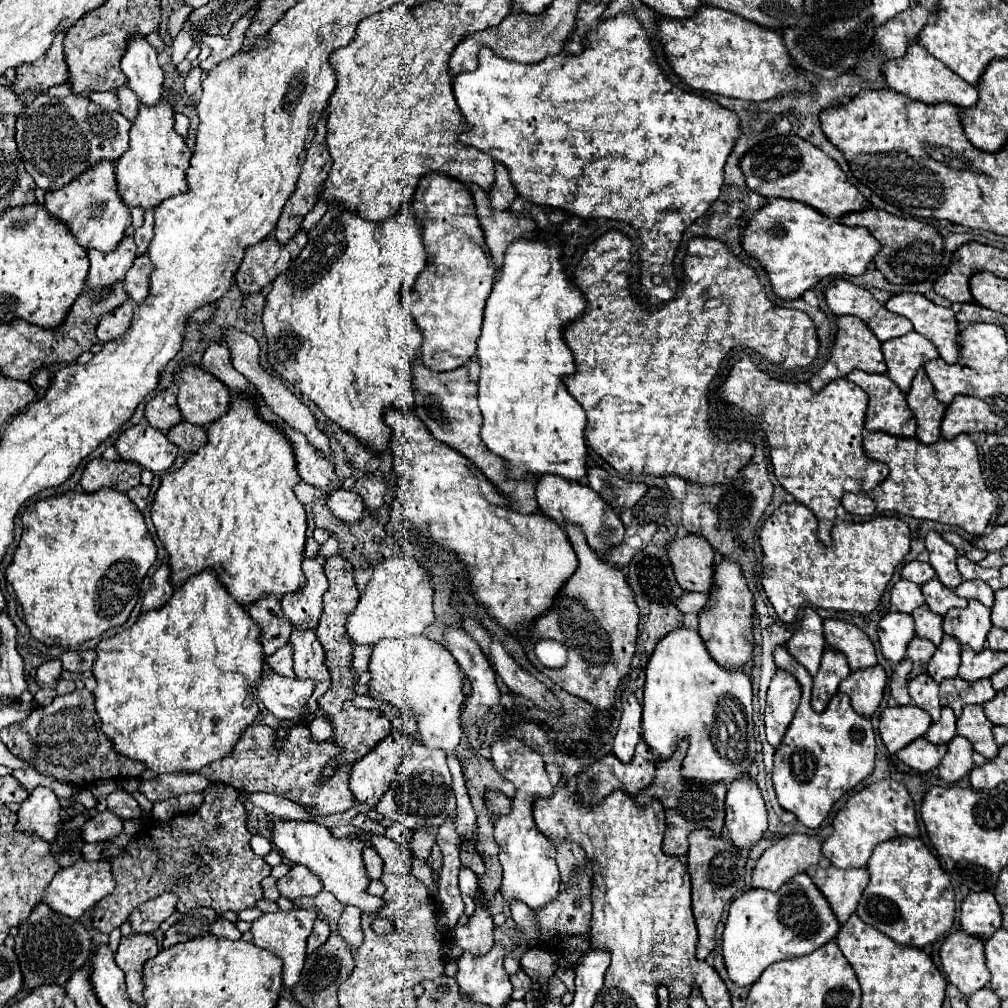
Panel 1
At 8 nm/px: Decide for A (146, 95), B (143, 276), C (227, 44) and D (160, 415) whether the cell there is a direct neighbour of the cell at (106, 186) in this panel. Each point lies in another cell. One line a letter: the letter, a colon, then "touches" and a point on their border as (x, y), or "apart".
A: apart
B: apart
C: apart
D: apart

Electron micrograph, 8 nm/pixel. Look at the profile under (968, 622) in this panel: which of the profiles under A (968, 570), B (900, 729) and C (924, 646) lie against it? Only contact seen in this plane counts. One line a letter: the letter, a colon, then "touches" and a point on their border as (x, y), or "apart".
A: apart
B: apart
C: apart

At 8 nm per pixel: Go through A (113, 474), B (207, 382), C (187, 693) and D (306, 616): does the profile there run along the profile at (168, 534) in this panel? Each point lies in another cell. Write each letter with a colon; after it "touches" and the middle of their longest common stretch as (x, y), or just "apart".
A: apart
B: touches (222, 414)
C: touches (219, 580)
D: touches (304, 579)

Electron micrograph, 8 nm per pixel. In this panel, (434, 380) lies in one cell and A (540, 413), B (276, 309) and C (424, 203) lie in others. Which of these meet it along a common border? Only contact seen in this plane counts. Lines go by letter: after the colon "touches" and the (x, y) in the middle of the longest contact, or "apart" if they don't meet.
A: touches (491, 450)
B: touches (412, 383)
C: touches (438, 370)

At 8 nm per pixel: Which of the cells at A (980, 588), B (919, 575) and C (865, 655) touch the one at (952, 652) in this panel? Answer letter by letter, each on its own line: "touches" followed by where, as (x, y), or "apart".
A: apart
B: apart
C: apart

